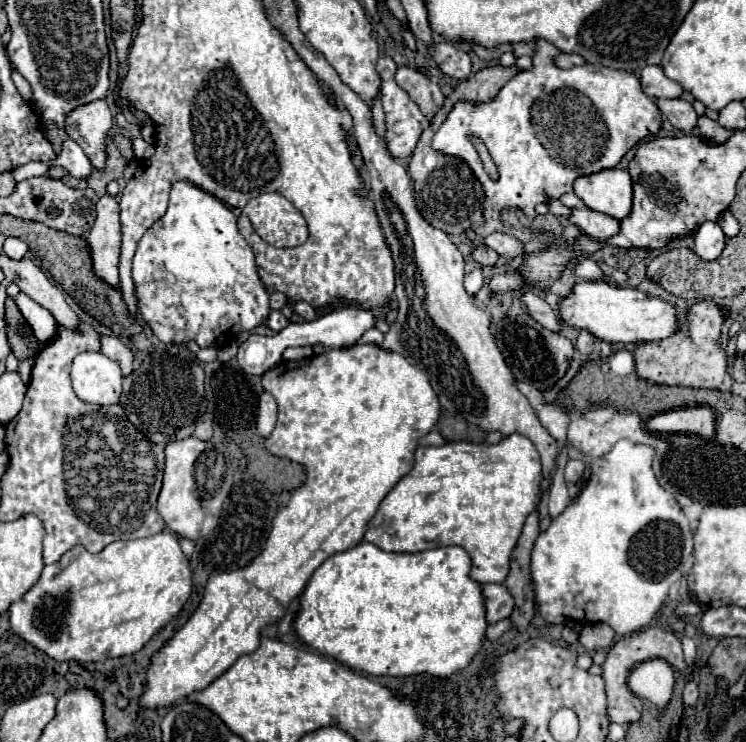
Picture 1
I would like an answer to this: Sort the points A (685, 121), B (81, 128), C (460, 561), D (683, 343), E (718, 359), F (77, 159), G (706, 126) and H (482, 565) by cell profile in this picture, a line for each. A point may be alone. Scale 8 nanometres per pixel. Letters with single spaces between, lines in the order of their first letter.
A
B
C
D E
F
G
H

